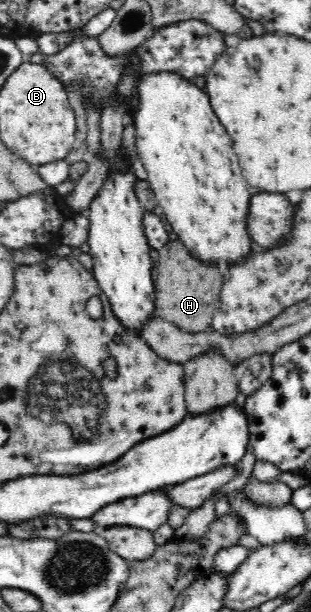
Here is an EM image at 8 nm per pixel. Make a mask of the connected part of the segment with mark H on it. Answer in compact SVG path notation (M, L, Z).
M179 239L168 240L166 246L158 251L158 262L156 265L158 274L154 280L154 289L156 294L156 311L155 316L158 316L170 323L174 323L178 328L189 333L204 333L210 330L214 314L217 310L220 286L223 282L222 272L218 272L218 264L213 262L205 262L198 260L185 247L185 244Z

